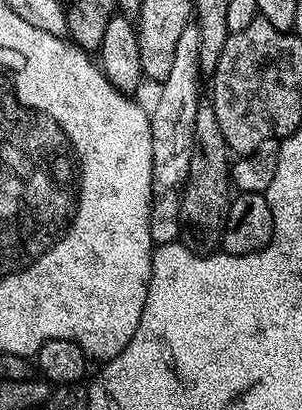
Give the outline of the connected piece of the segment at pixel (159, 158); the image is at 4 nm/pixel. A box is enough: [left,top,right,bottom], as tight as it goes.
[149,24,200,246]

